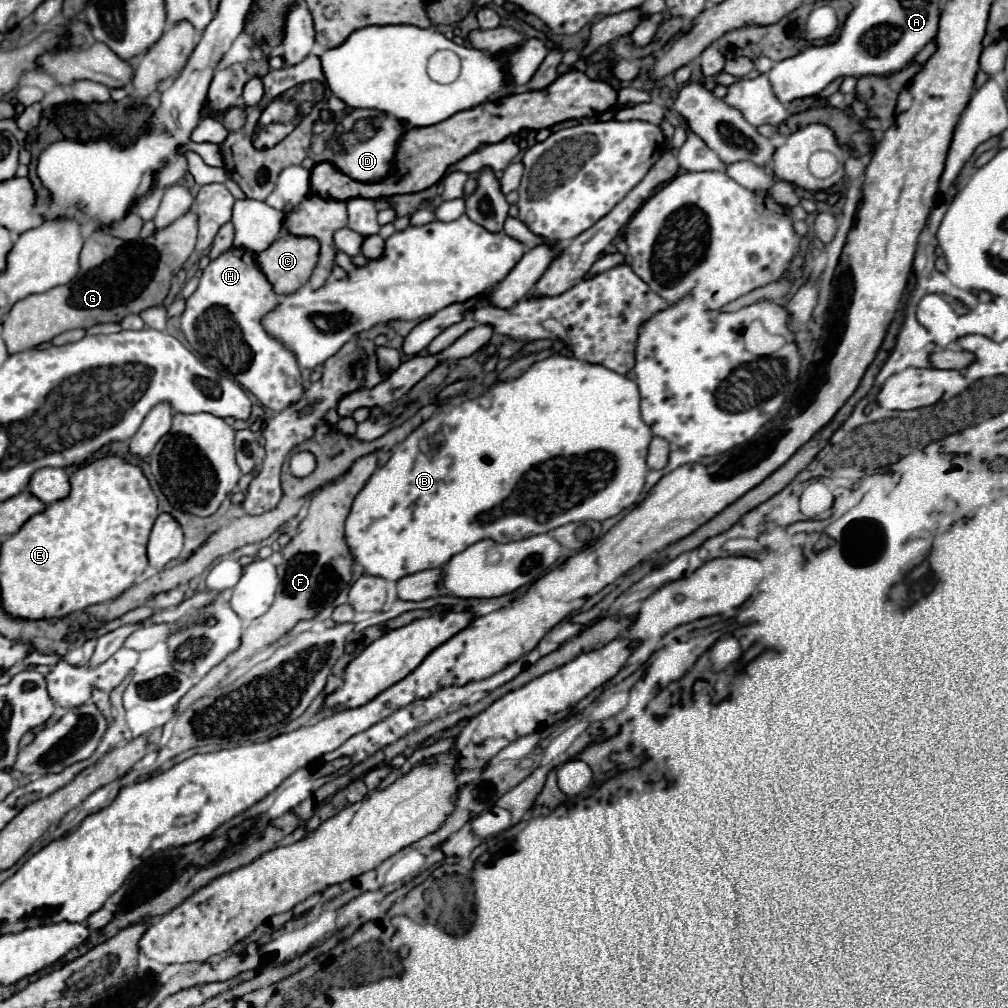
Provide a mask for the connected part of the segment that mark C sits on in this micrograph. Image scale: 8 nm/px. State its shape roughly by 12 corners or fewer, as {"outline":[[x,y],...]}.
{"outline":[[280,236],[256,254],[276,294],[302,288],[318,262],[318,240]]}

